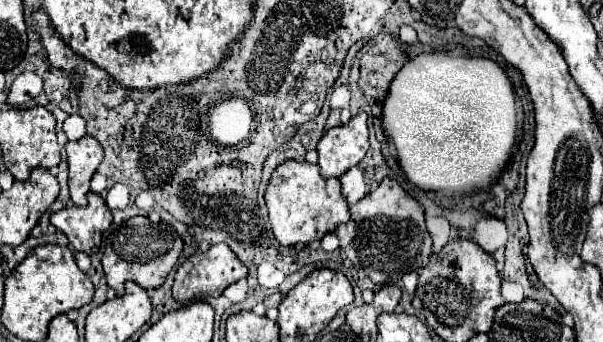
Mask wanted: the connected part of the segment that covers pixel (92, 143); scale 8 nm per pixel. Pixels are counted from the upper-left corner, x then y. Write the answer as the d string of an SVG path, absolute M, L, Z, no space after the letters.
M85 135L79 141L69 141L65 145L69 161L69 191L77 207L87 205L89 181L103 159L103 147L95 137Z

